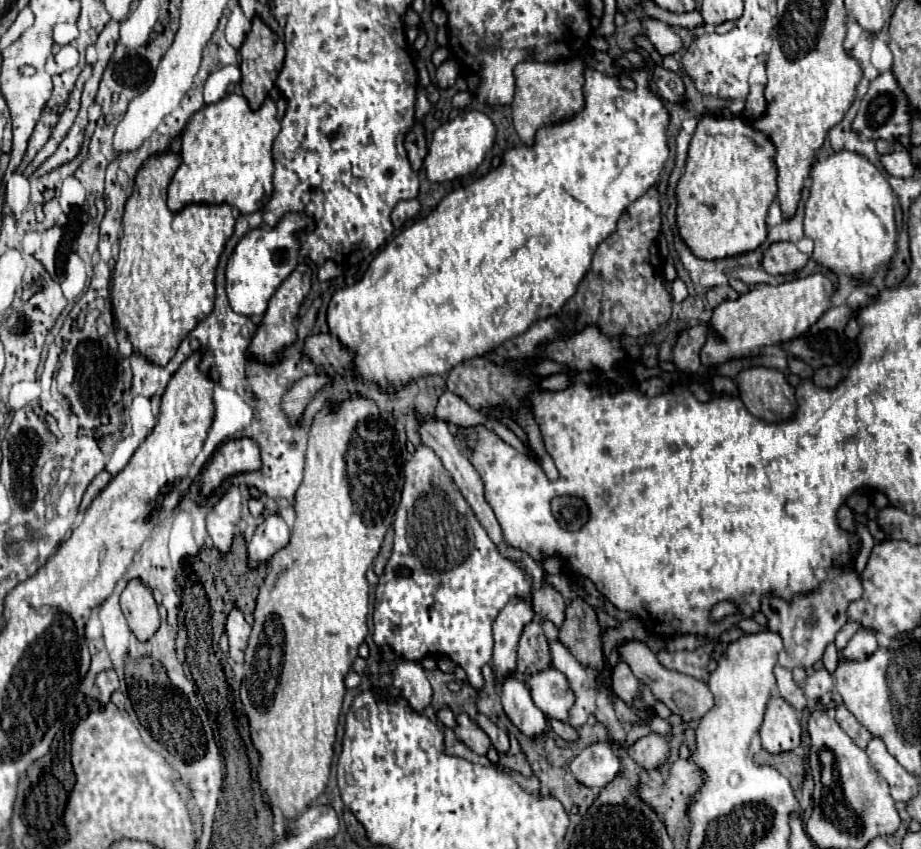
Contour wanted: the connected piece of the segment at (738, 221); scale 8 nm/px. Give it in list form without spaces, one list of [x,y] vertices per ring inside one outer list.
[[[715,111],[701,115],[689,145],[685,175],[677,185],[677,225],[683,241],[701,259],[733,257],[753,251],[767,237],[765,215],[777,197],[777,165],[775,145],[767,135],[747,123],[745,117],[721,117]]]

